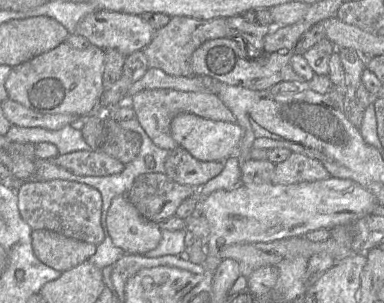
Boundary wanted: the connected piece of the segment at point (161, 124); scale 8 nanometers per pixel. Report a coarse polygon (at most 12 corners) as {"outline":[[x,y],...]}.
{"outline":[[146,89],[132,96],[153,143],[178,146],[172,119],[192,113],[235,123],[212,91]]}

